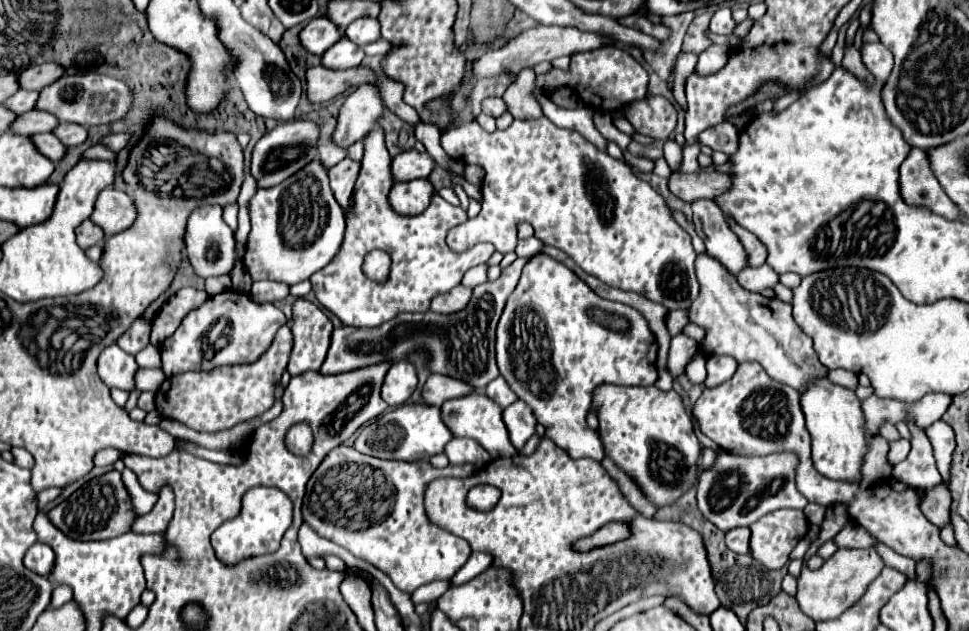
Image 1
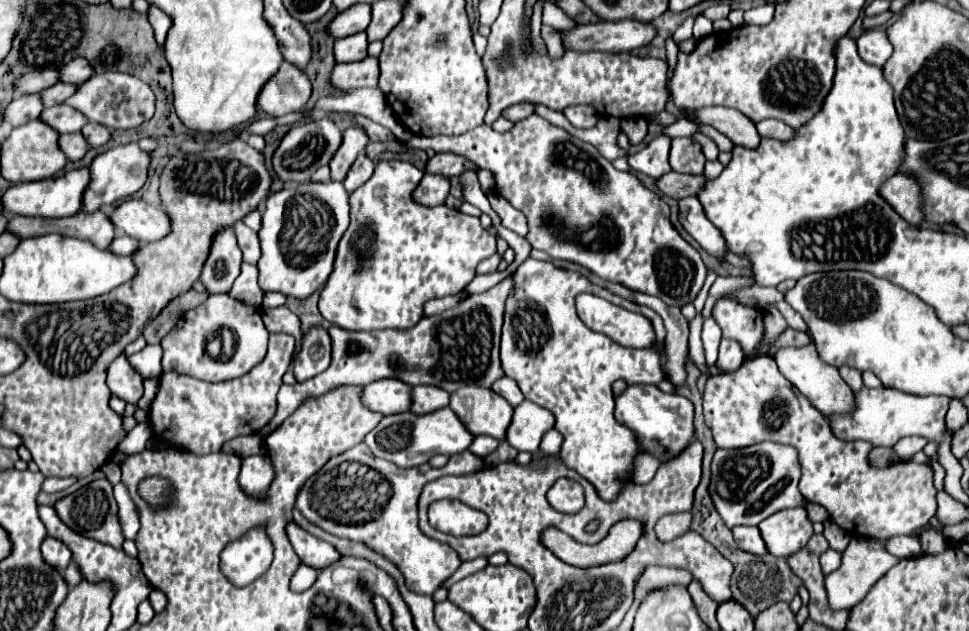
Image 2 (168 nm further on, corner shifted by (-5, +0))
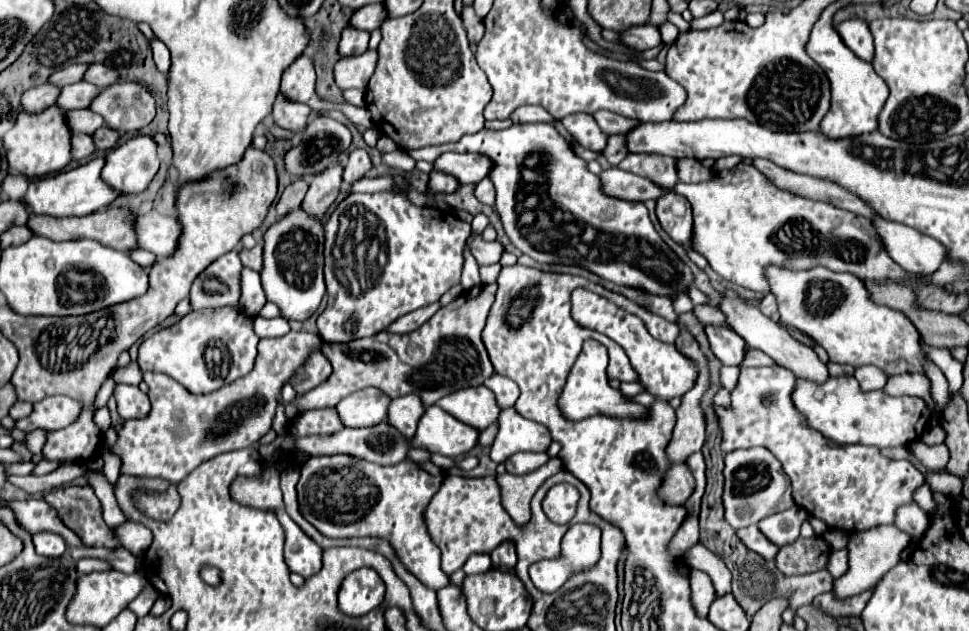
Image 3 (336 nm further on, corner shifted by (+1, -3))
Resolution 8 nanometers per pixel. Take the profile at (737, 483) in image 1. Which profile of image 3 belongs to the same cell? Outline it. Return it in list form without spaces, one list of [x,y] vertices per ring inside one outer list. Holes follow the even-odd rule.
[[[766,448],[734,450],[724,456],[724,494],[722,504],[726,510],[726,522],[732,528],[758,524],[762,518],[788,510],[794,506],[790,494],[790,480],[782,472],[782,464]]]

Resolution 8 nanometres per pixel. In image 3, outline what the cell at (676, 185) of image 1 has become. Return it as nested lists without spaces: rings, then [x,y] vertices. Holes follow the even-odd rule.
[[[610,168],[600,174],[602,178],[602,188],[606,194],[622,198],[622,200],[636,200],[644,202],[648,198],[658,200],[660,196],[666,194],[666,188],[658,188],[654,182],[634,176],[630,172],[624,172],[620,168]]]

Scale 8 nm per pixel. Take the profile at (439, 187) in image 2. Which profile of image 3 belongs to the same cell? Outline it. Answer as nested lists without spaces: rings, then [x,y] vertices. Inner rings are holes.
[[[432,172],[428,180],[428,194],[450,194],[458,188],[458,180],[454,176],[448,176],[444,172]]]

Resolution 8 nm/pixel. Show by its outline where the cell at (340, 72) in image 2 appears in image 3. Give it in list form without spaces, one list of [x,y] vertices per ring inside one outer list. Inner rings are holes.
[[[366,50],[360,56],[348,56],[338,60],[334,66],[334,80],[340,90],[348,88],[366,88],[374,68],[376,68],[376,50]]]

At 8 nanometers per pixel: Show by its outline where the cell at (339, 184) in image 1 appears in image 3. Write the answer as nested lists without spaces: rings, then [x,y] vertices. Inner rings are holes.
[[[354,150],[348,158],[348,164],[344,166],[344,182],[352,184],[356,180],[360,180],[368,170],[372,168],[370,156],[366,150]]]

